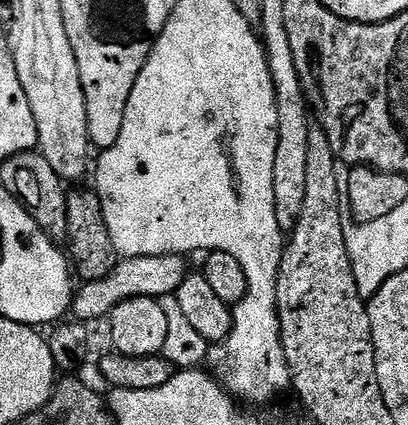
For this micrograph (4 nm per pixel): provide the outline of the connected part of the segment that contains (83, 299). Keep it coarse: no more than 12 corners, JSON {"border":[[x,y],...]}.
{"border":[[183,255],[129,256],[75,289],[71,315],[111,317],[130,298],[175,295]]}

